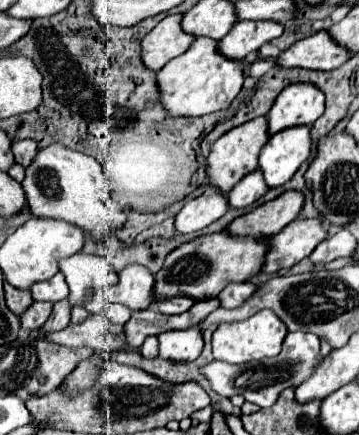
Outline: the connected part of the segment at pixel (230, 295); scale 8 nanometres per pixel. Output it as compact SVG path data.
M241 282L241 284L229 284L219 292L219 302L221 308L237 308L241 302L245 302L251 294L255 292L255 286L251 282Z

